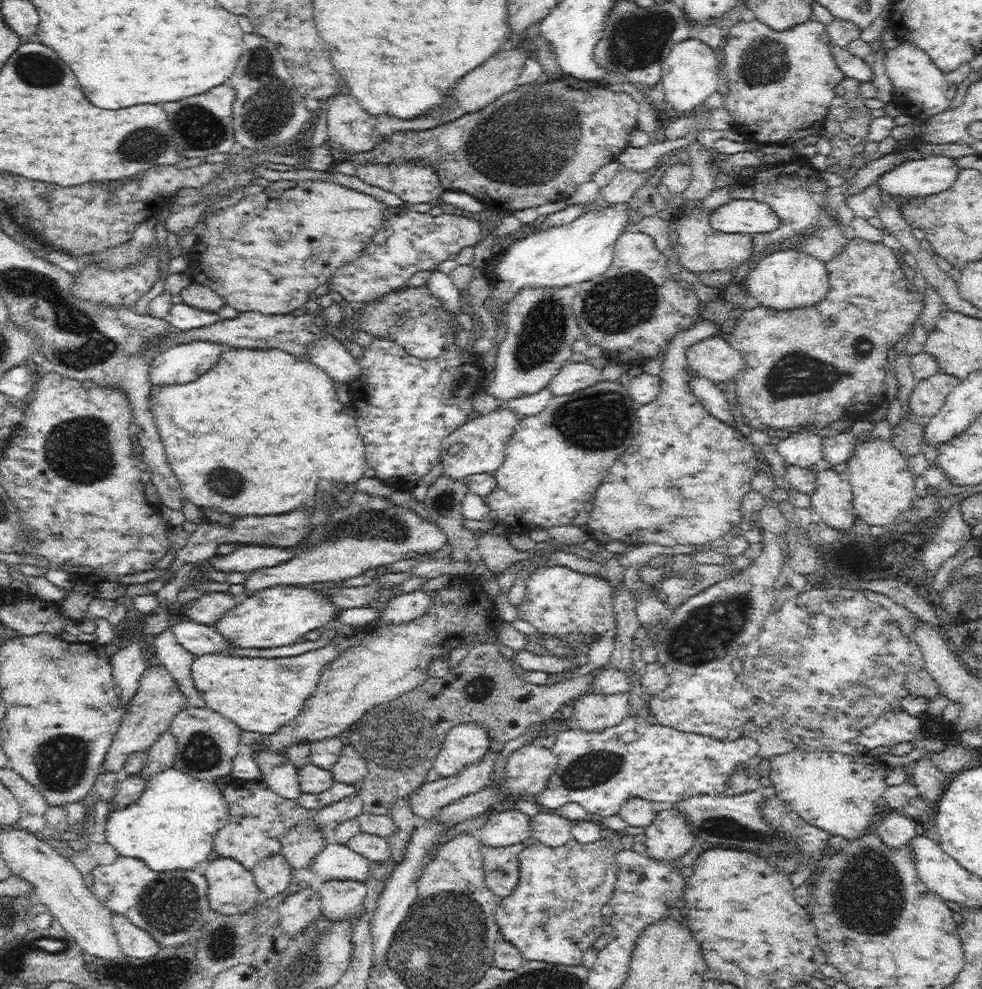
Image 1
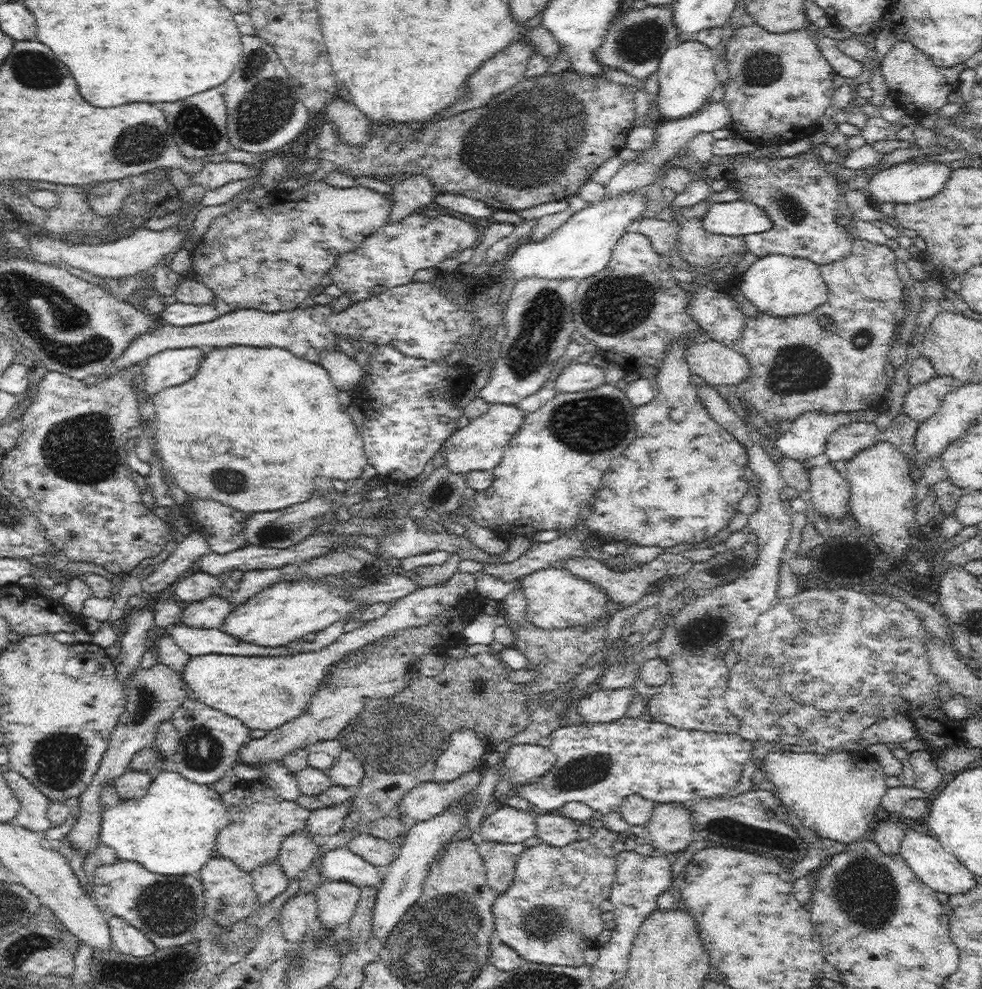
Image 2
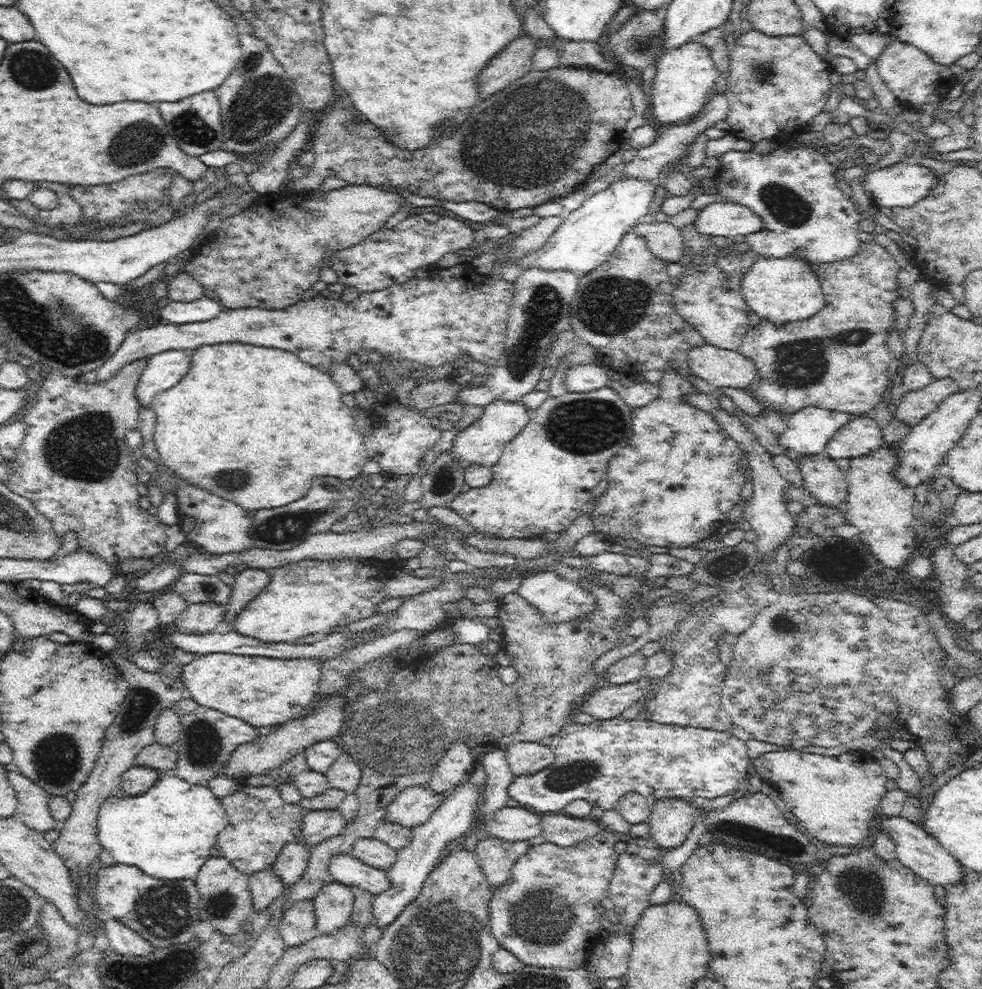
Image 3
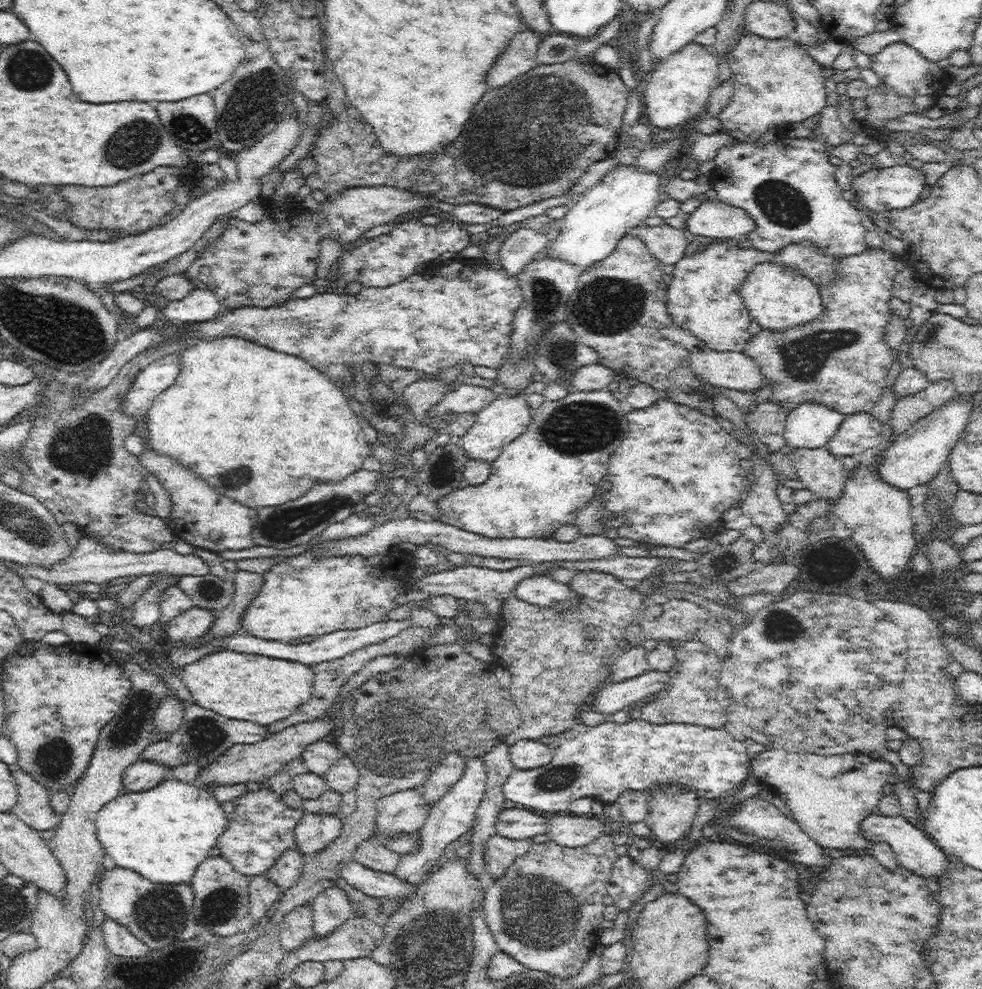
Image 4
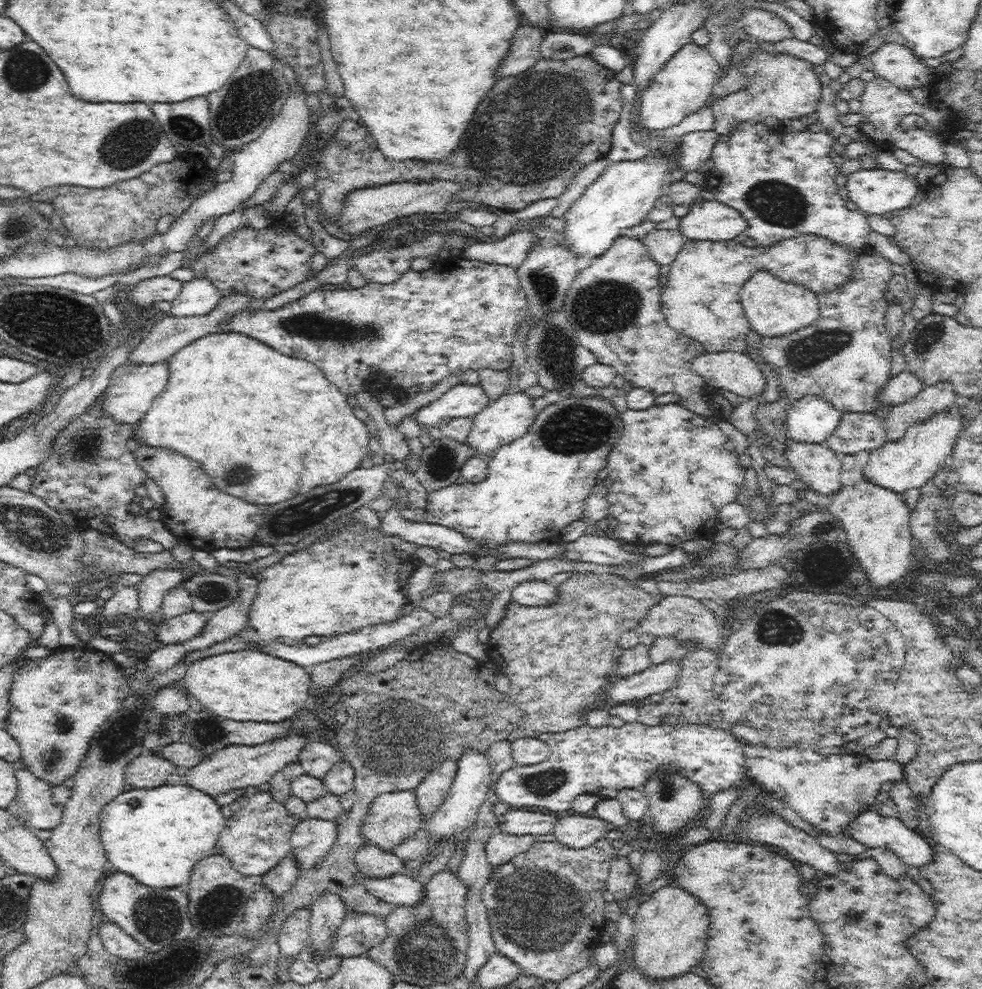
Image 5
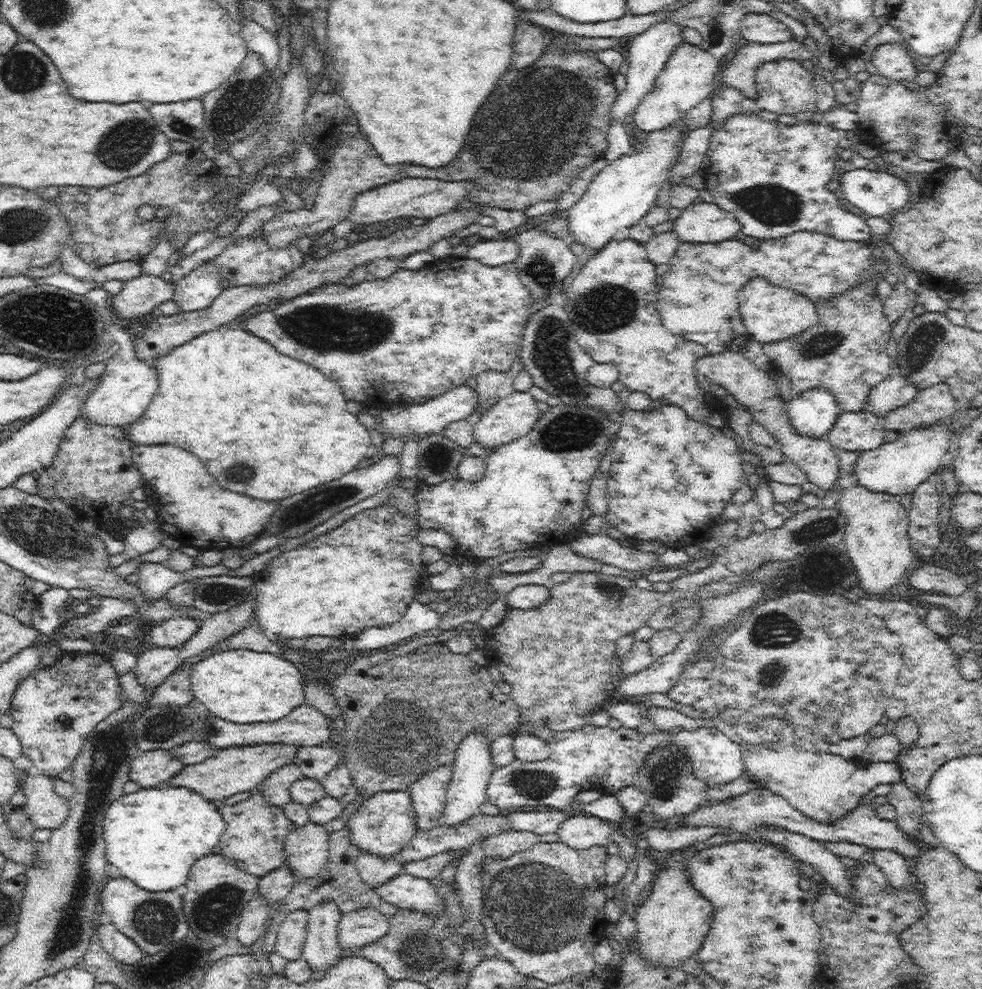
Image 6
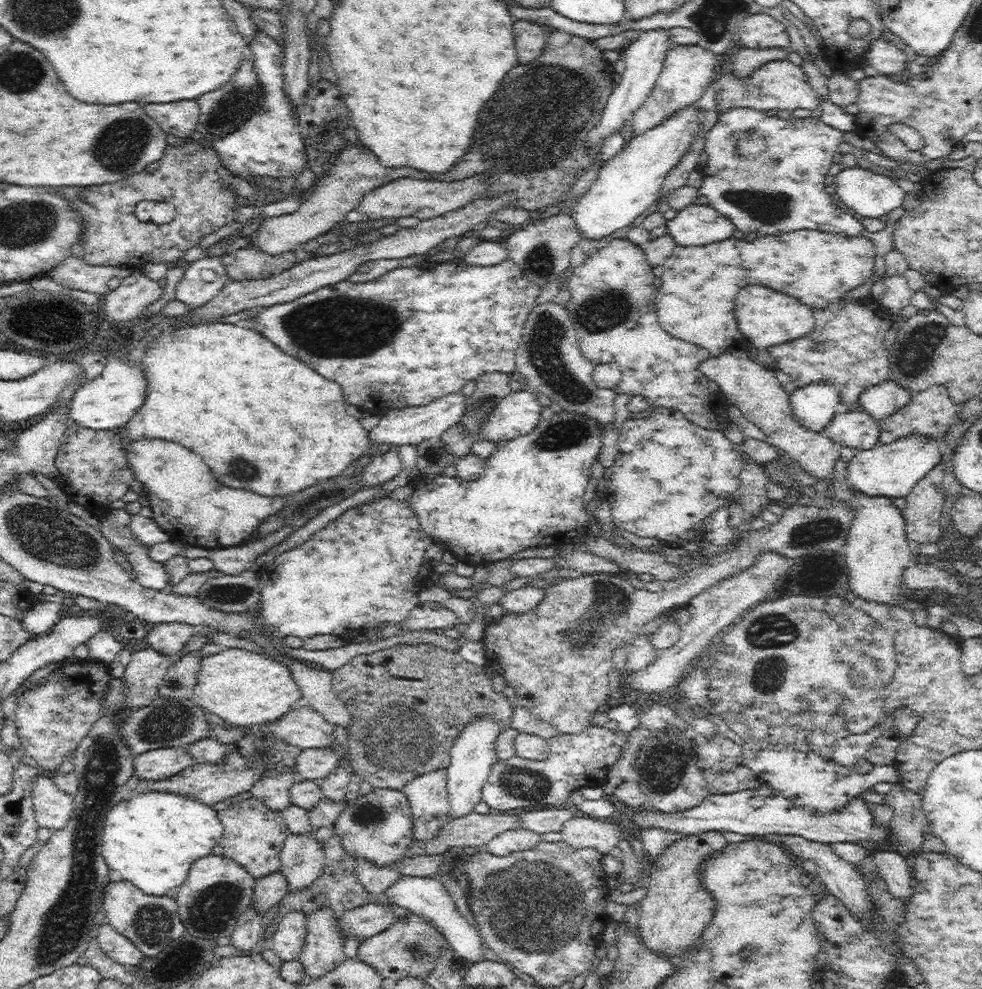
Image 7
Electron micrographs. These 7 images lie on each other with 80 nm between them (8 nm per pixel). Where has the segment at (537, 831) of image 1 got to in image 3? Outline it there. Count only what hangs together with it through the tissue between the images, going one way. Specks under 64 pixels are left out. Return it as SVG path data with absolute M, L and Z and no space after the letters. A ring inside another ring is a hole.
M563 812L540 814L541 836L561 847L571 847L577 842L594 838L604 828L599 820L578 818Z

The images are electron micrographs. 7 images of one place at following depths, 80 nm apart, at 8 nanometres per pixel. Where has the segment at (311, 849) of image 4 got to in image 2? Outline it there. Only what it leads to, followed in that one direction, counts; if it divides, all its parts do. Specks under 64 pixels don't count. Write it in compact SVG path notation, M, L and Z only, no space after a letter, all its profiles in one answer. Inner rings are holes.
M354 799L330 807L322 806L311 810L305 828L306 832L312 837L338 834L344 828L344 820L348 816L348 812L350 812L351 805L356 807Z

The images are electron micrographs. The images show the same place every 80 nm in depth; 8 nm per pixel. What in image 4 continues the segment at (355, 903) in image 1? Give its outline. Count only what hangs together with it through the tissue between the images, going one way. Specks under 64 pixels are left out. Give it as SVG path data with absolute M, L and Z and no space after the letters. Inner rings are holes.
M338 887L323 890L310 905L313 912L312 926L318 938L327 937L353 913L348 895Z

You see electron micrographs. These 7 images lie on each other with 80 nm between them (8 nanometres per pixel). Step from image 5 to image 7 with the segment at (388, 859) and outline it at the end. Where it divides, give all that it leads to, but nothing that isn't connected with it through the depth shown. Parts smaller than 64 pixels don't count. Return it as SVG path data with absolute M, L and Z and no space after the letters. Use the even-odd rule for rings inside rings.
M358 859L355 871L364 889L372 895L387 892L400 877L396 862L380 866L372 861Z

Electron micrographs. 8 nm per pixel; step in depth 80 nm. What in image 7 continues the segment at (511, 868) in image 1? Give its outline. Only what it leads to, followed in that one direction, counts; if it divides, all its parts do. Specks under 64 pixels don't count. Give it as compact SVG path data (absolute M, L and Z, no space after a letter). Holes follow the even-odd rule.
M518 827L516 830L508 830L486 843L486 850L496 856L508 856L520 850L534 849L541 841L541 835Z

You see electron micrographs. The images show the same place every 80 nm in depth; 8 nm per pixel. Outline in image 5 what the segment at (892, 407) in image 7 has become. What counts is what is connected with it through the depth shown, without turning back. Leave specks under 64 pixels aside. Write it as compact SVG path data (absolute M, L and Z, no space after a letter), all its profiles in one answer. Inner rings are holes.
M905 369L891 376L882 386L882 390L878 392L878 405L883 403L894 406L906 402L914 398L924 387L924 383L916 375Z

